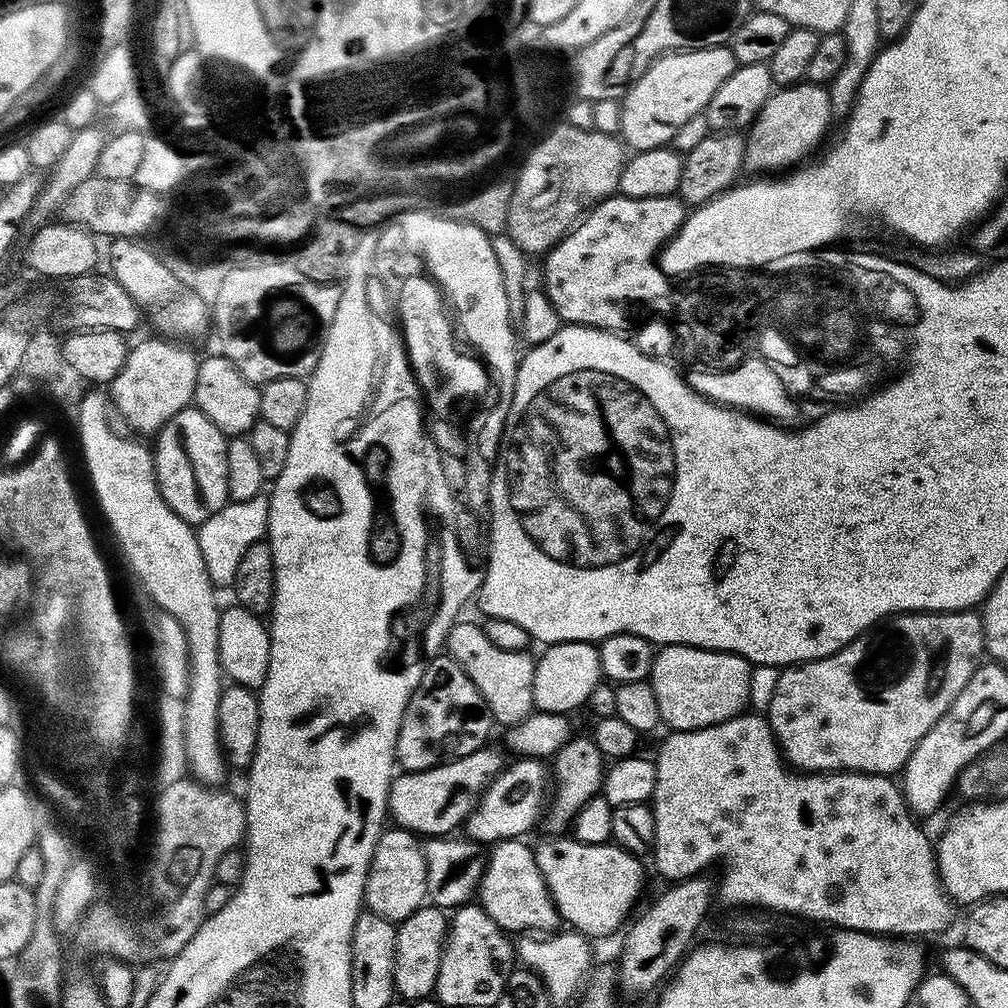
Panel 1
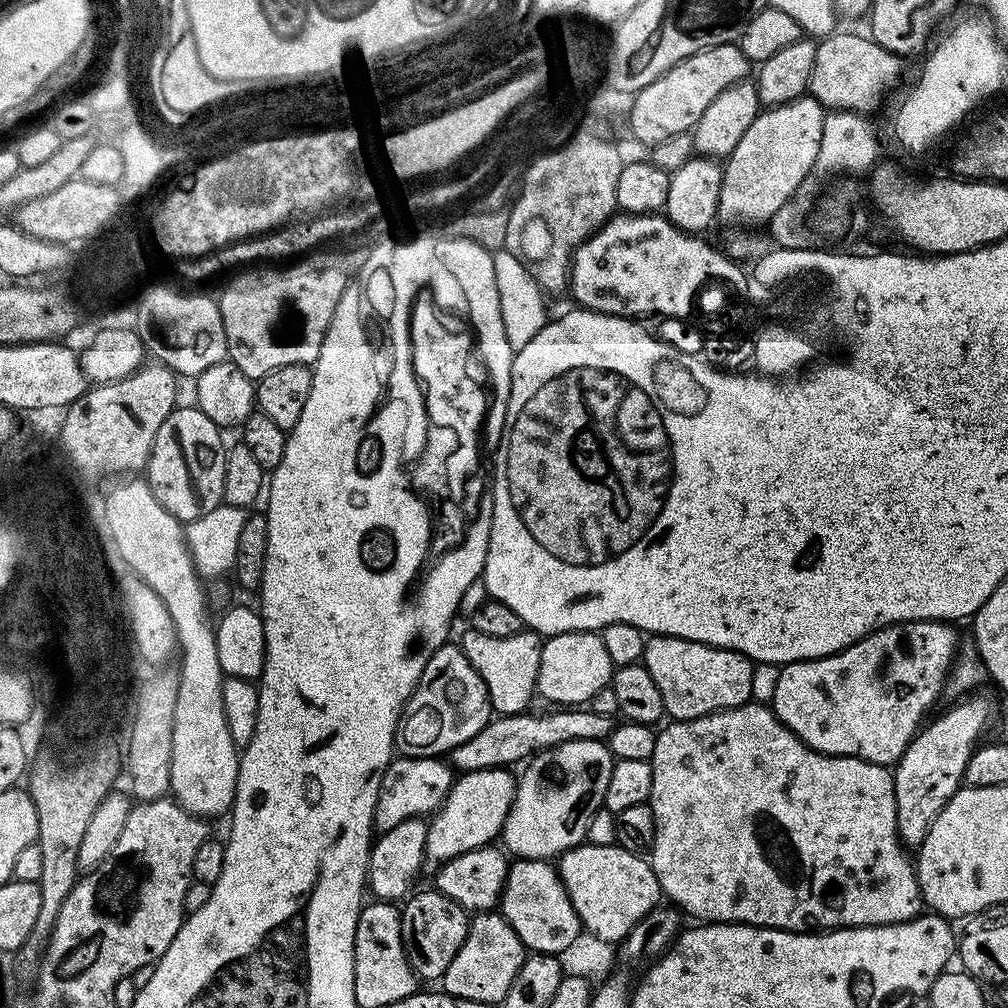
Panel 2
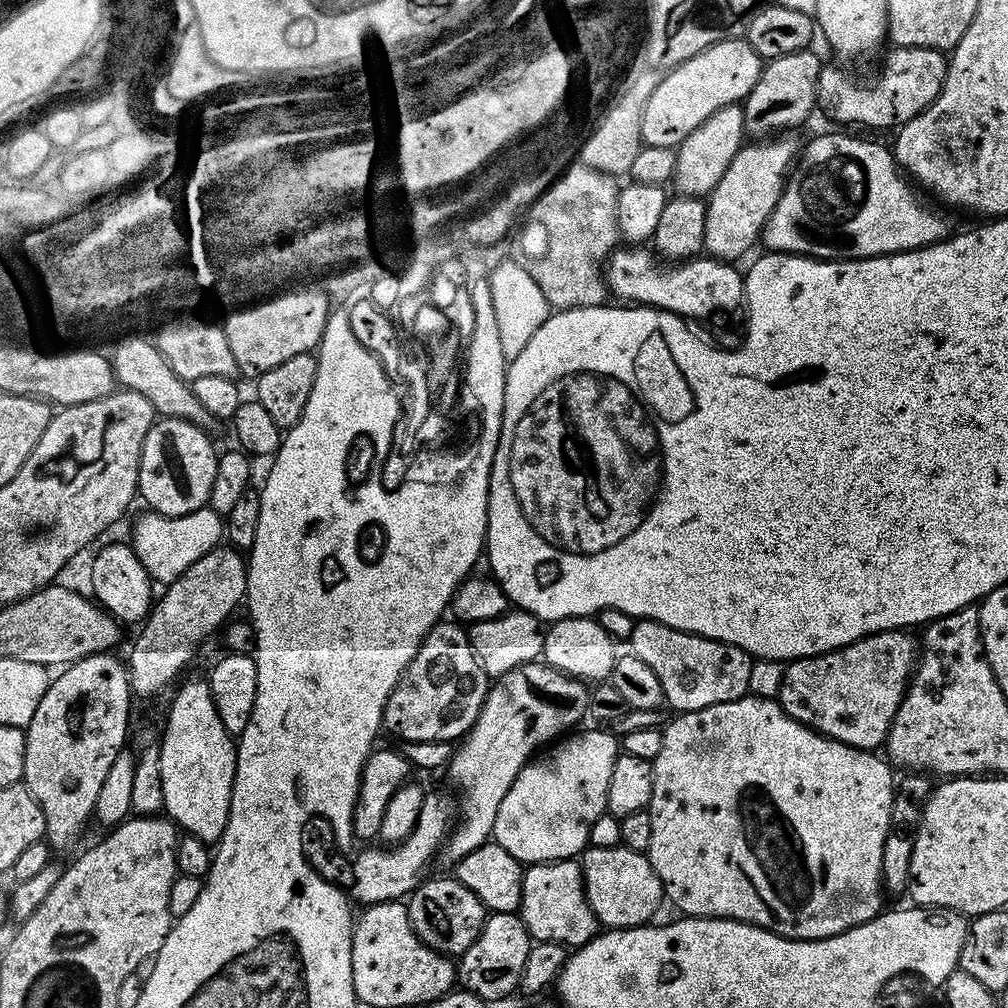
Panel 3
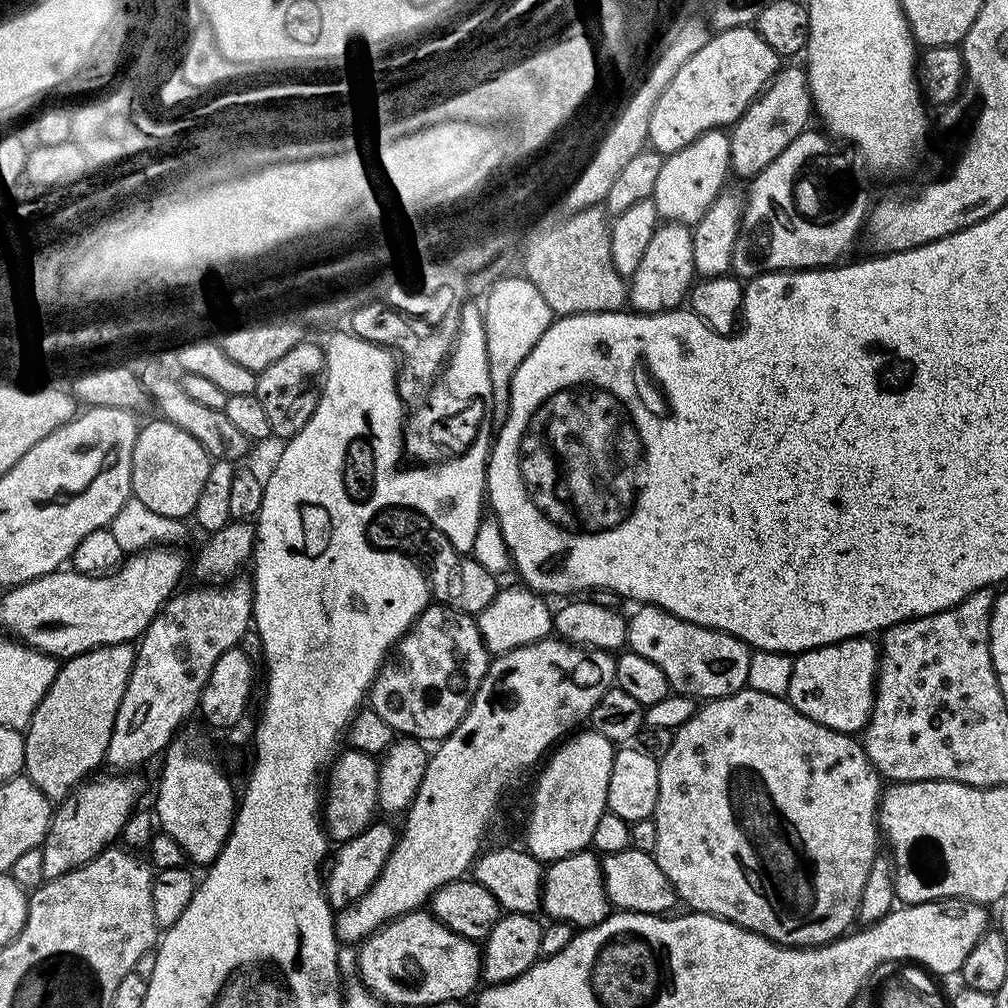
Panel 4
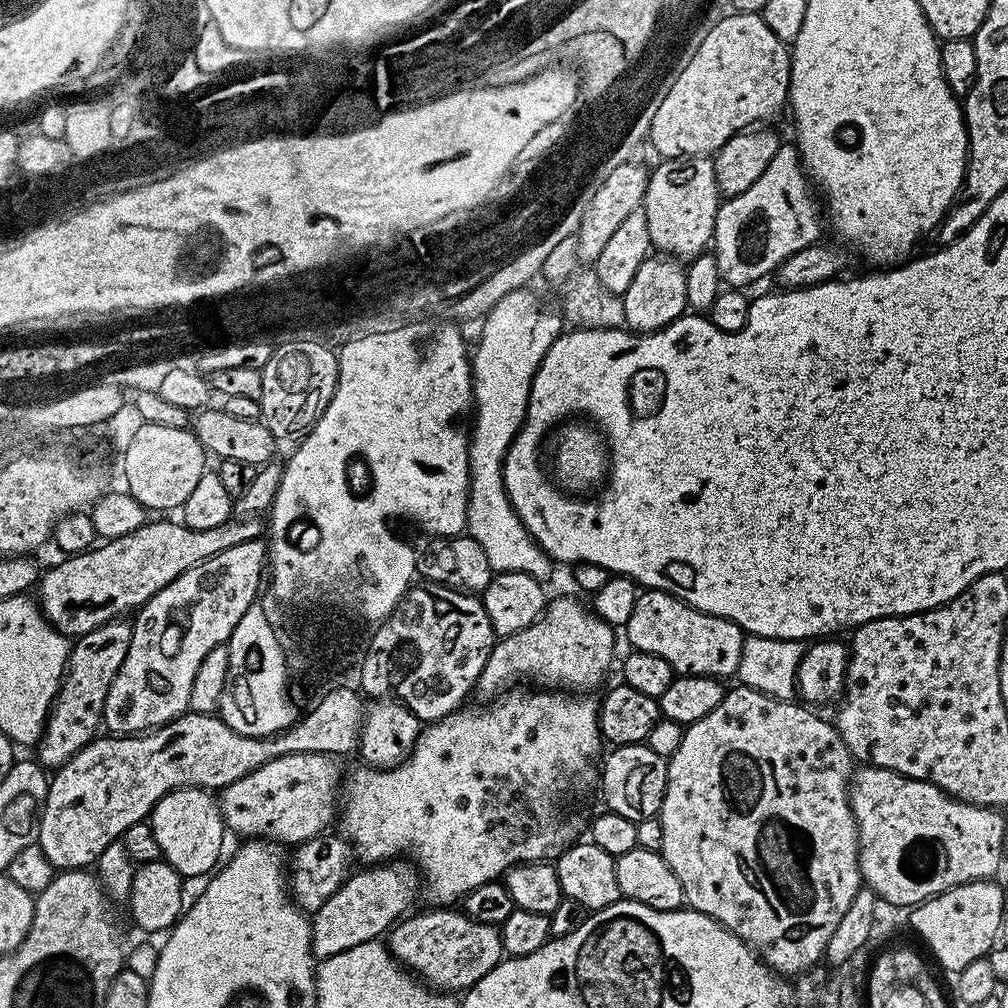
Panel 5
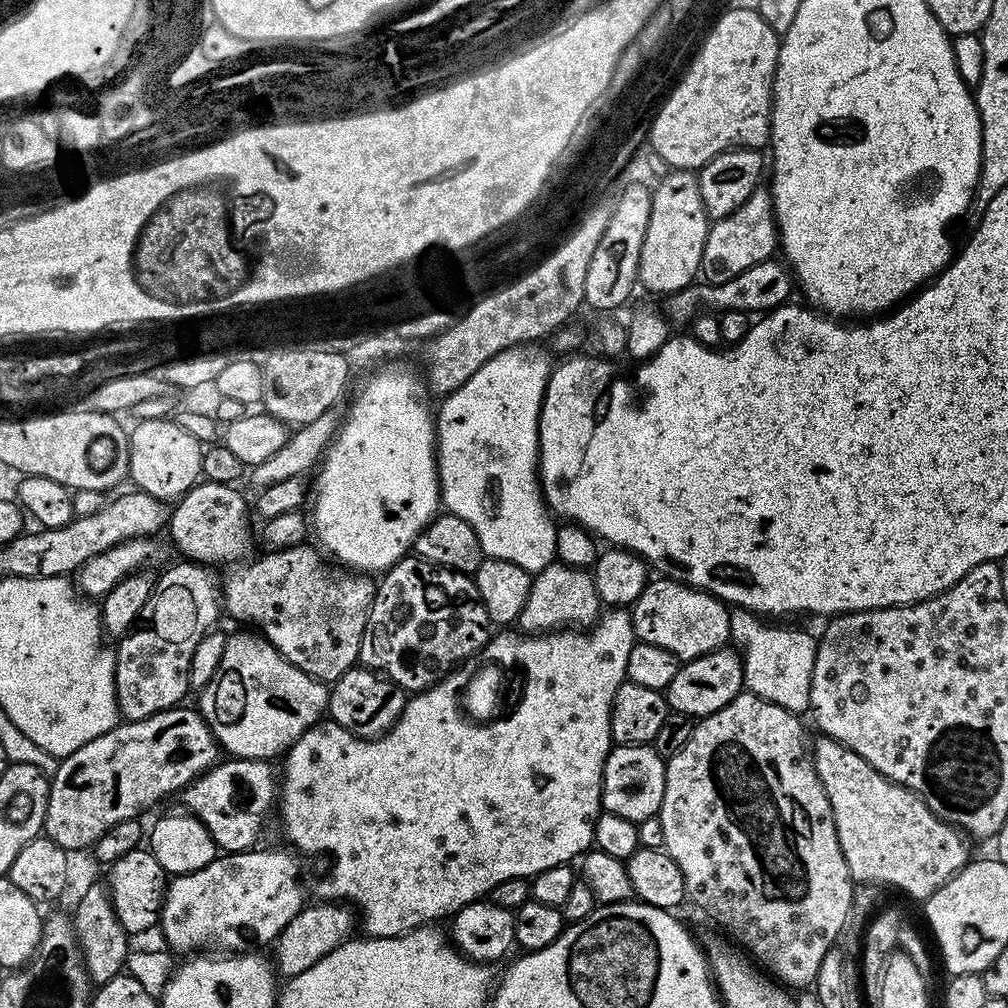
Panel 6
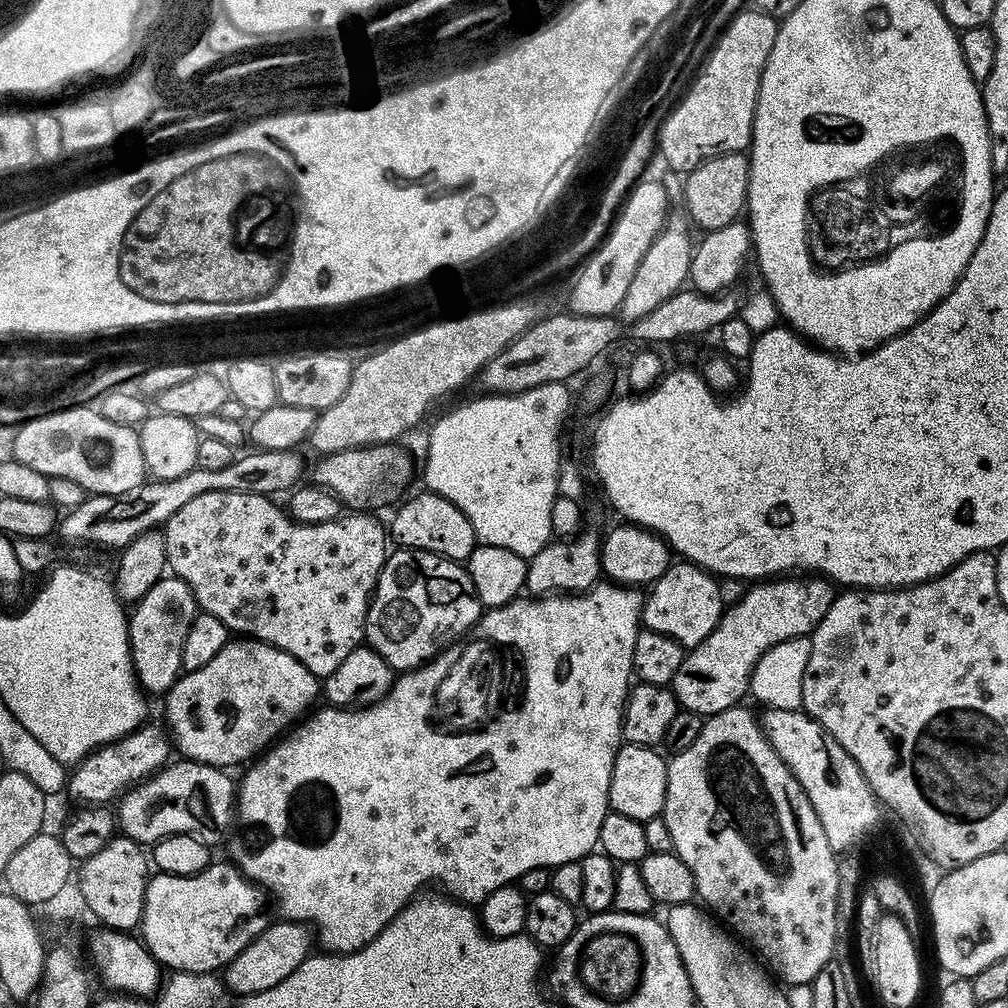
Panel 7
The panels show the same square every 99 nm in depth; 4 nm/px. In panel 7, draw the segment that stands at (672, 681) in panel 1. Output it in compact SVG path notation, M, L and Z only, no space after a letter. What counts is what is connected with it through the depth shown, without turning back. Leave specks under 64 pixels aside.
M673 562L647 589L644 608L640 612L643 627L650 632L666 634L674 638L686 650L698 646L710 638L710 630L718 626L720 615L726 607L724 596L720 593L721 581L705 568L687 562Z

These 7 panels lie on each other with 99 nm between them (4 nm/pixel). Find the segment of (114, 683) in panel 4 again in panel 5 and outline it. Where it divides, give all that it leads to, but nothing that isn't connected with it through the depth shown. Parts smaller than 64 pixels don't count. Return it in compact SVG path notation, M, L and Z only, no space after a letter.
M124 618L111 620L90 630L85 636L75 637L60 693L56 695L56 703L48 714L48 723L44 725L44 734L38 745L38 760L45 769L62 767L69 758L78 754L78 750L97 739L102 728L107 694L126 659L131 637L132 625Z

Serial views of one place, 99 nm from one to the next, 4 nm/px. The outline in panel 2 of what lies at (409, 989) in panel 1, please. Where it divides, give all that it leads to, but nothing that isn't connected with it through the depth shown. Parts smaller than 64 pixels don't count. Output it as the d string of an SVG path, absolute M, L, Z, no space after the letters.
M429 890L429 892L413 891L403 901L400 912L400 937L404 943L404 951L408 953L408 961L421 981L439 981L446 974L446 966L454 962L454 954L466 942L469 909L458 906L454 898L446 898L446 894Z

